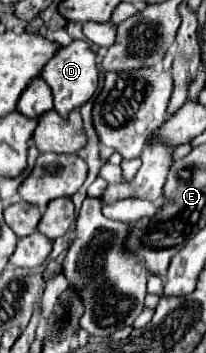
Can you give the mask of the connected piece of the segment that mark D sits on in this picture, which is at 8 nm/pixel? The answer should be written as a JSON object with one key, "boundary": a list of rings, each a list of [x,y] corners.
{"boundary":[[[75,40],[69,46],[63,46],[55,58],[51,60],[51,64],[47,64],[43,68],[41,78],[47,82],[47,86],[53,92],[53,102],[55,102],[55,110],[67,118],[71,110],[81,108],[97,90],[97,82],[99,82],[99,68],[97,68],[97,60],[95,60],[95,52],[89,48],[87,42],[83,40]]]}

